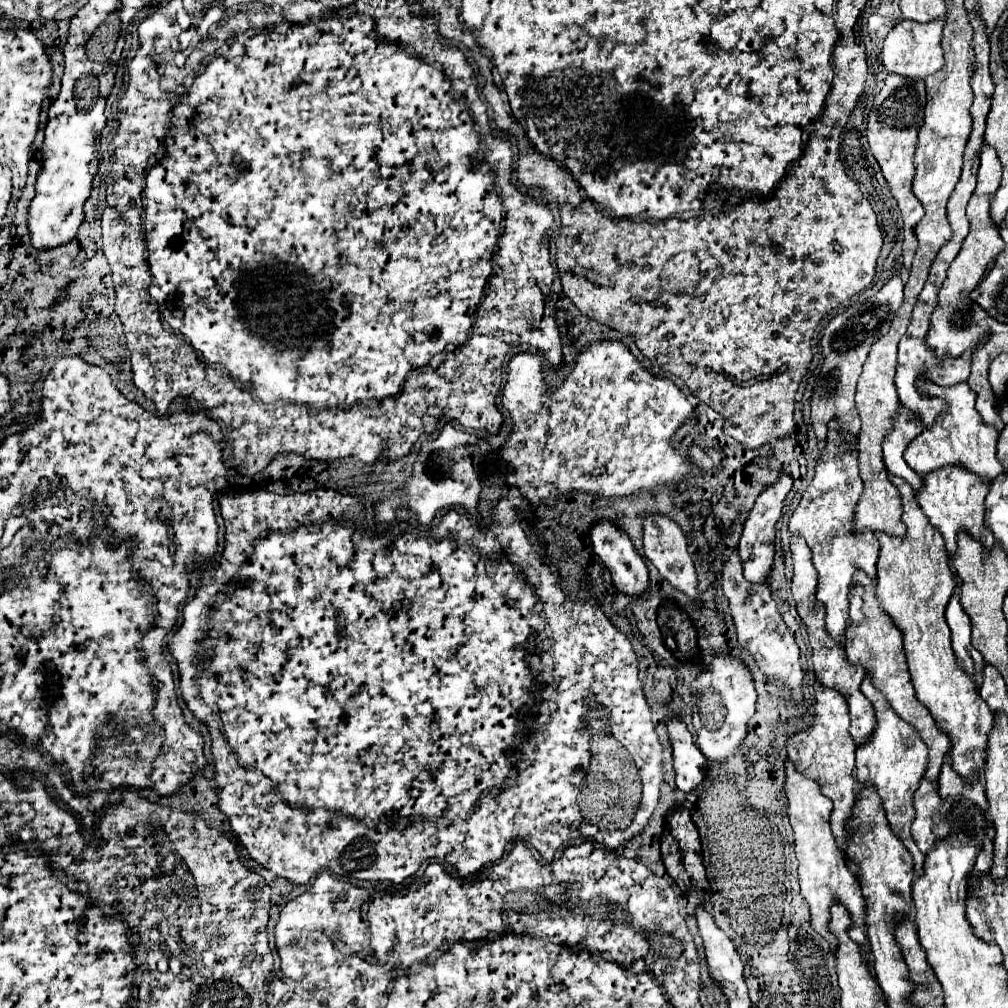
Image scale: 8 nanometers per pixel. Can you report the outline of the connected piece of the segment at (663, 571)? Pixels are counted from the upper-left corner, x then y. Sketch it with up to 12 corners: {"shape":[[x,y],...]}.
{"shape":[[673,518],[643,522],[643,554],[691,600],[697,574]]}

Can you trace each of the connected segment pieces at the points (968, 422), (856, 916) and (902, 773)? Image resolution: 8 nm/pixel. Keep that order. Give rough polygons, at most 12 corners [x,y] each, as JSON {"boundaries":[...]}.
{"boundaries":[[[967,382],[919,392],[947,402],[947,412],[903,452],[923,476],[963,464],[989,480],[1003,472],[997,428],[975,410]],[[785,762],[787,816],[811,926],[831,942],[841,900],[849,936],[869,958],[865,902],[837,848],[833,804]],[[873,686],[861,692],[877,726],[857,746],[857,782],[875,784],[891,830],[923,874],[913,794],[927,746]]]}

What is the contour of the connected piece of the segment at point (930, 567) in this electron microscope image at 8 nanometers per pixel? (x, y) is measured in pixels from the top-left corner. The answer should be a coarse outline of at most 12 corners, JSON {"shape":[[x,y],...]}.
{"shape":[[903,478],[905,536],[877,536],[877,598],[955,772],[983,768],[993,716],[959,670],[943,536]]}

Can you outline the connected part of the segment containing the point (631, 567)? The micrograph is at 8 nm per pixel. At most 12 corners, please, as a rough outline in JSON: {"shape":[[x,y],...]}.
{"shape":[[611,520],[591,524],[595,554],[619,592],[649,588],[643,558]]}

